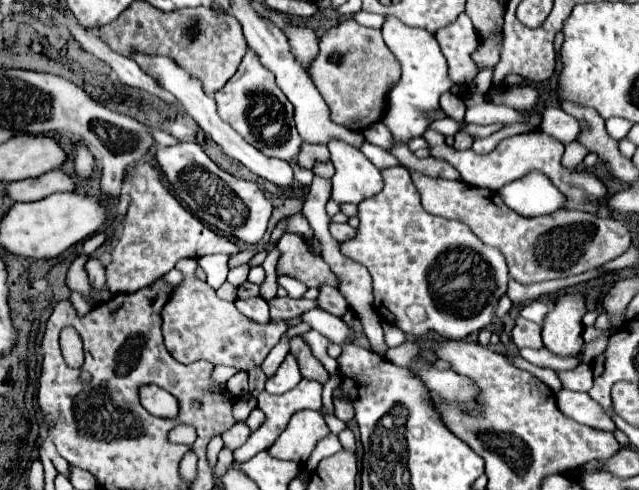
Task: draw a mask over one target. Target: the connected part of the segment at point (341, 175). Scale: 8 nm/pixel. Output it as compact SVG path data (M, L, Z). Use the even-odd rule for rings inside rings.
M342 140L328 142L330 160L336 168L332 178L332 198L326 204L326 212L332 218L340 212L340 204L344 202L362 202L382 190L382 174L380 170L354 146Z

